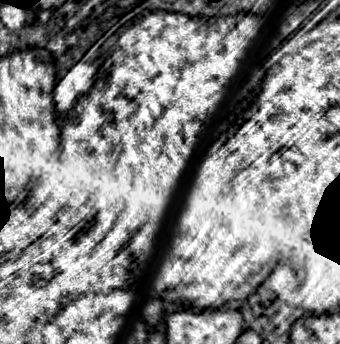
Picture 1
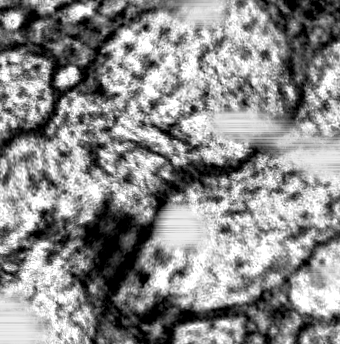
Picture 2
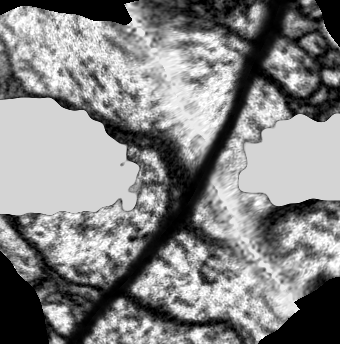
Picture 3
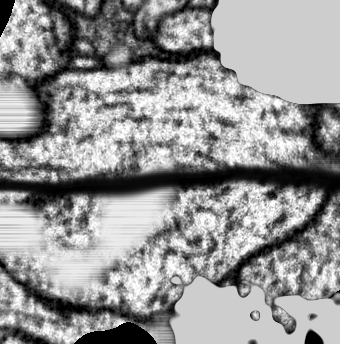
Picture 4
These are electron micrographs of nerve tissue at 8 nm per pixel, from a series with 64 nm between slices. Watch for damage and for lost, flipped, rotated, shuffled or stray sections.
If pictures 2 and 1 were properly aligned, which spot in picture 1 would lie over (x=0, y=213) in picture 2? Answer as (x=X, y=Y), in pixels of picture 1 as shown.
(x=36, y=222)

